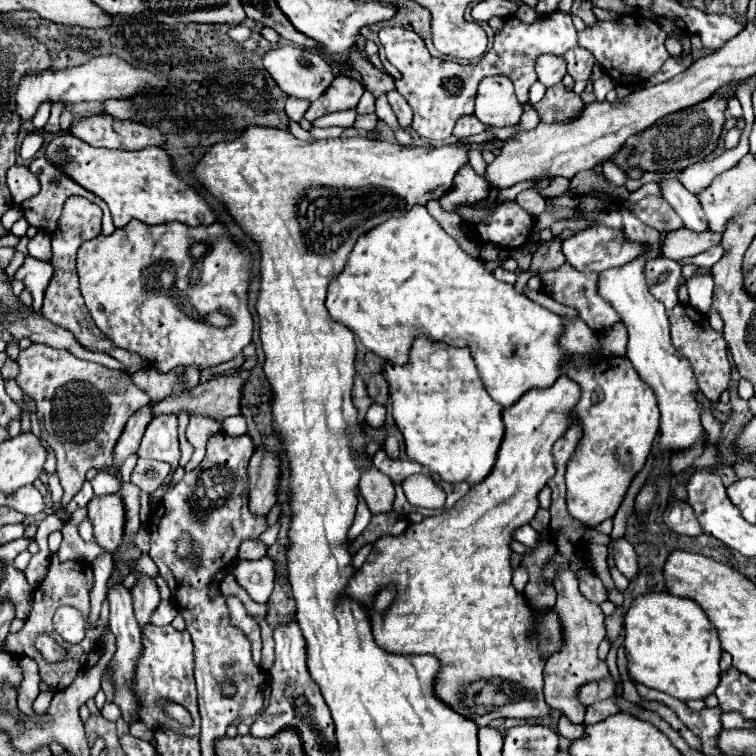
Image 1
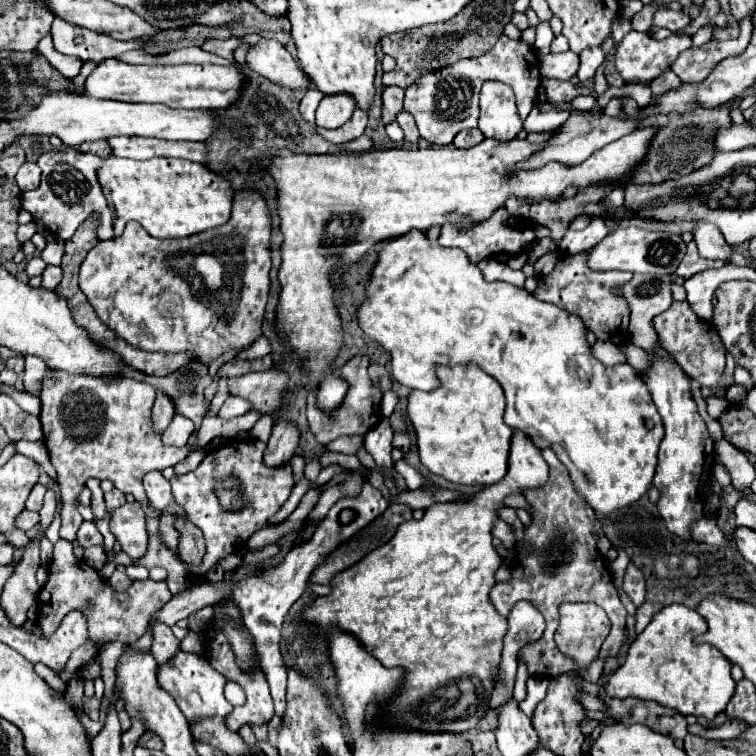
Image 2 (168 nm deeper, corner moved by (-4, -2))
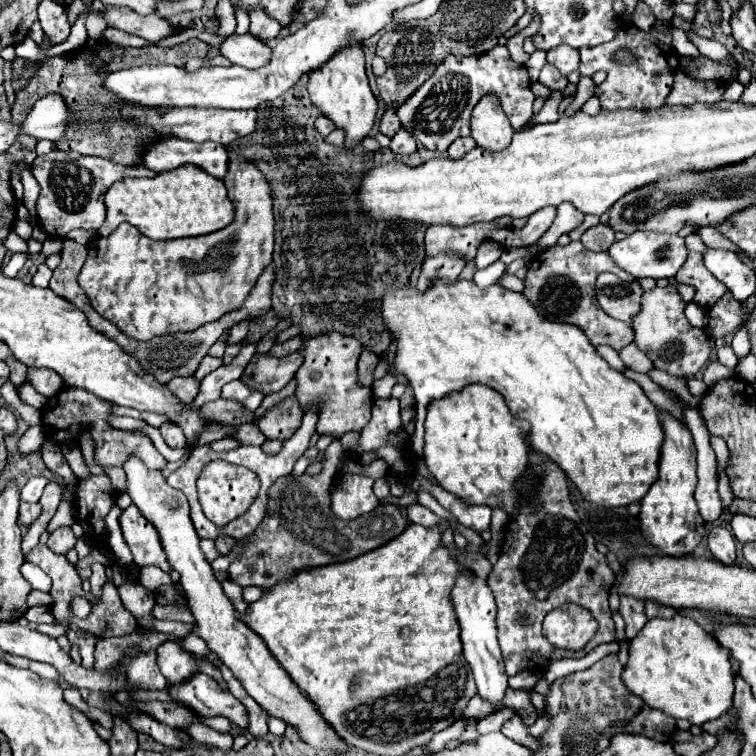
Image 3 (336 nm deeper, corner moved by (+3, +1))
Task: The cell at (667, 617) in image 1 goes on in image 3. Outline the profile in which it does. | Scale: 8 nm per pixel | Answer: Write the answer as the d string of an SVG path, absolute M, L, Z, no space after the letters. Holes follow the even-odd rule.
M676 613L672 619L654 617L630 641L628 663L622 673L628 691L642 697L650 707L664 711L674 719L688 719L692 725L718 719L728 711L734 697L734 675L730 667L730 651L724 649L712 635L708 635L694 619Z

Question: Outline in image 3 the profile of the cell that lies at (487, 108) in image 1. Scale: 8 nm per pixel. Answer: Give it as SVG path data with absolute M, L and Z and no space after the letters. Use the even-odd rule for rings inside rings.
M484 95L484 99L480 99L472 111L470 127L476 143L488 151L502 151L508 147L514 133L496 95Z

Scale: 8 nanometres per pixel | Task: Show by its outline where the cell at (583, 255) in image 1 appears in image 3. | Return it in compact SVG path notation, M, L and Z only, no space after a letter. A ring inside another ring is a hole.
M634 231L632 235L626 235L622 241L614 241L608 249L608 255L618 263L618 267L622 267L626 273L634 275L636 279L642 279L642 277L672 279L686 261L686 245L680 235Z

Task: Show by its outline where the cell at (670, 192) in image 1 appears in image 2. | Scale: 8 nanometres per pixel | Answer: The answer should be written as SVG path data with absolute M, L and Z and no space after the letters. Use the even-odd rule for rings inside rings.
M695 222L695 244L699 248L699 254L703 258L709 260L723 260L725 264L729 264L731 258L731 246L727 246L723 234L719 234L719 230L715 230L715 226L711 226L709 222Z

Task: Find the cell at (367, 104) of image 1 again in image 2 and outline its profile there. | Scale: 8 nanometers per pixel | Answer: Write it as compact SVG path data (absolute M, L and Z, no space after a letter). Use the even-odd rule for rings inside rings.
M359 108L353 112L351 120L339 128L339 130L319 130L319 134L323 134L323 138L329 138L329 142L341 144L341 142L351 142L355 138L359 138L363 134L367 126L367 114L363 114Z

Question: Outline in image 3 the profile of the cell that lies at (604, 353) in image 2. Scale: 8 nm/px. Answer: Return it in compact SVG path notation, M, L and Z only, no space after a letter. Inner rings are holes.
M630 343L628 347L624 347L620 351L620 359L624 361L624 365L628 369L634 369L638 373L648 373L652 367L652 361L648 359L648 355L644 355L644 351L640 351L640 347L636 347L636 343Z

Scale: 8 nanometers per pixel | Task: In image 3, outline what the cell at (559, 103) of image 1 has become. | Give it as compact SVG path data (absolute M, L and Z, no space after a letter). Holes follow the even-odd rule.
M544 65L540 71L540 83L546 85L548 89L556 89L556 91L564 91L568 85L568 79L564 75L560 75L560 71L556 71L556 67L552 65Z

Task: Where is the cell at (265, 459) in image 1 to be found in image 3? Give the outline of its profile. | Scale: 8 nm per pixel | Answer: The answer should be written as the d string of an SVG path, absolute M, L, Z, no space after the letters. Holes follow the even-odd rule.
M288 397L282 403L278 403L272 409L268 409L258 419L258 427L266 437L278 439L278 441L286 441L300 427L302 415L304 415L304 411L302 411L300 403L296 401L296 397Z

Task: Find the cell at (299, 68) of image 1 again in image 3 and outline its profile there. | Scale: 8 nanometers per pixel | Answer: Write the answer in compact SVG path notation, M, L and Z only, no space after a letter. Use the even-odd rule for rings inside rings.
M252 33L230 35L220 45L220 53L226 59L230 59L230 63L246 67L246 69L264 67L264 63L268 63L268 59L272 57L272 49L262 39L252 37Z

